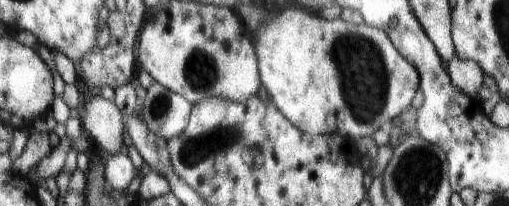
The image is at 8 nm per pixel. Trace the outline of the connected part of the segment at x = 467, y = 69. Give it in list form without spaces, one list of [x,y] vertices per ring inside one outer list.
[[[453,58],[447,64],[451,83],[469,97],[478,97],[483,87],[484,71],[473,60]]]

